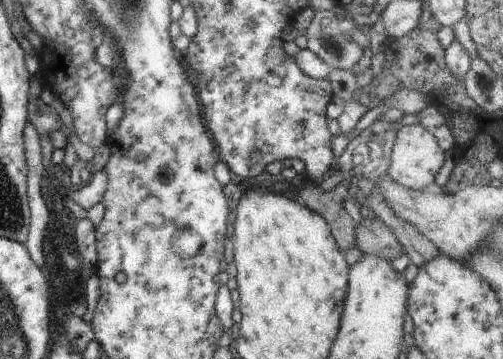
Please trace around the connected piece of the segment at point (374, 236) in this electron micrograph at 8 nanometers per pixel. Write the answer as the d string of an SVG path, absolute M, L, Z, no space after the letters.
M377 217L356 224L354 230L355 245L367 255L375 255L391 262L405 253L404 246L401 246L393 231Z

